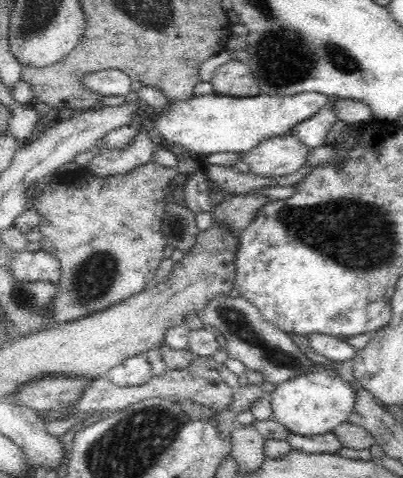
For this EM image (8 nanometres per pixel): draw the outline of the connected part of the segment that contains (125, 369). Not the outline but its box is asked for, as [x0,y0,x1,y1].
[105,352,152,387]

